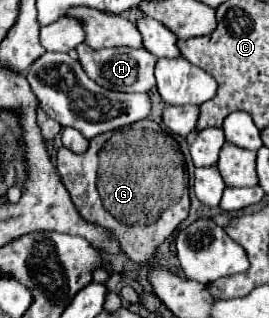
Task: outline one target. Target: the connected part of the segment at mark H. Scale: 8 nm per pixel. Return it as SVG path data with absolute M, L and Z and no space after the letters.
M87 44L77 46L79 62L87 76L95 80L99 86L117 90L117 92L149 92L155 86L153 78L153 66L157 62L155 56L151 56L145 48L103 48L93 50L87 48Z

